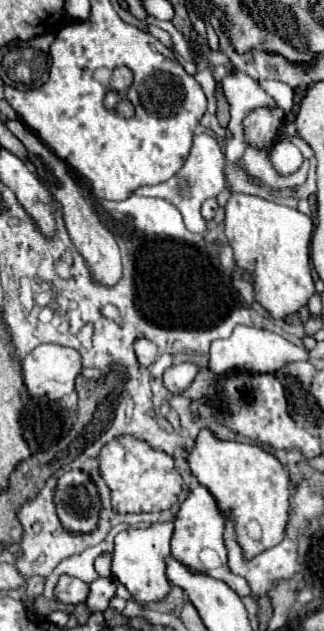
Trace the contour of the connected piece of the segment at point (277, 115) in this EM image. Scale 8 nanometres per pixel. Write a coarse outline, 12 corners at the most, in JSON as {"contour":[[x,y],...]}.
{"contour":[[258,109],[244,121],[246,141],[268,151],[284,111]]}

